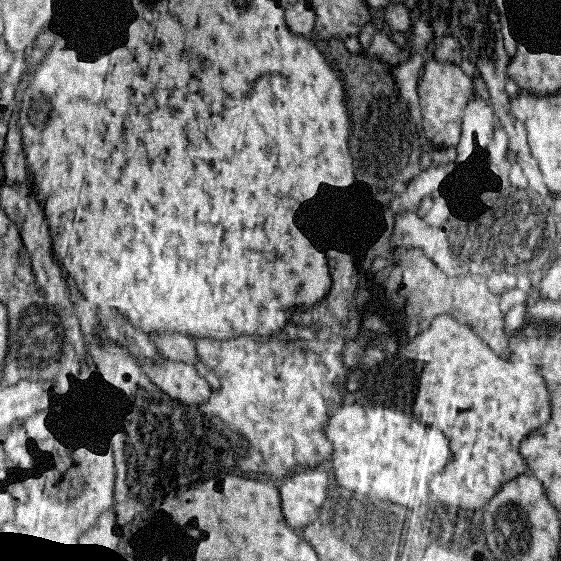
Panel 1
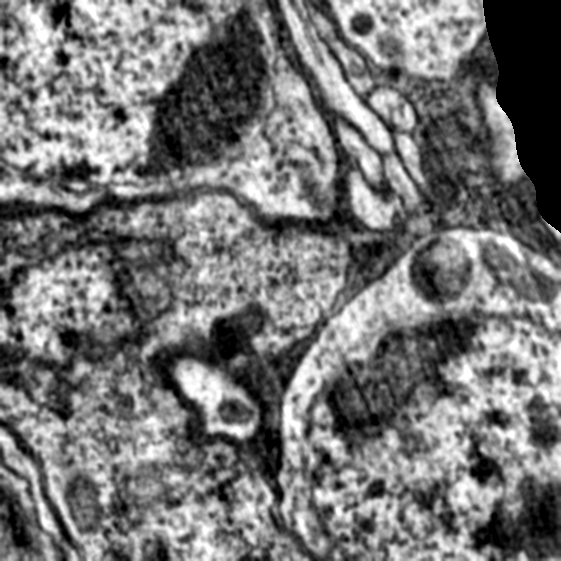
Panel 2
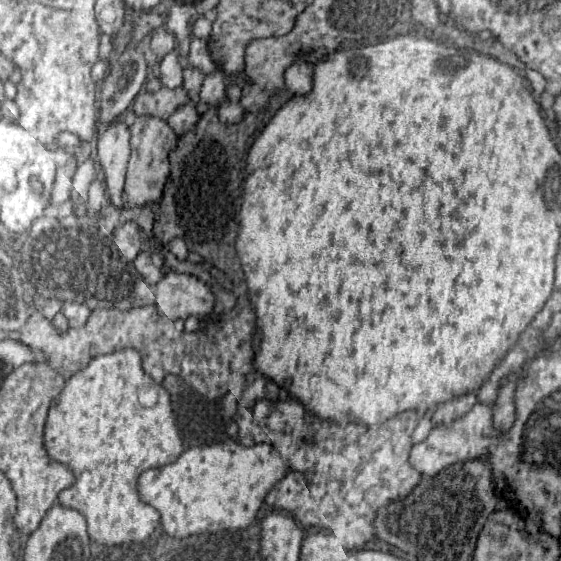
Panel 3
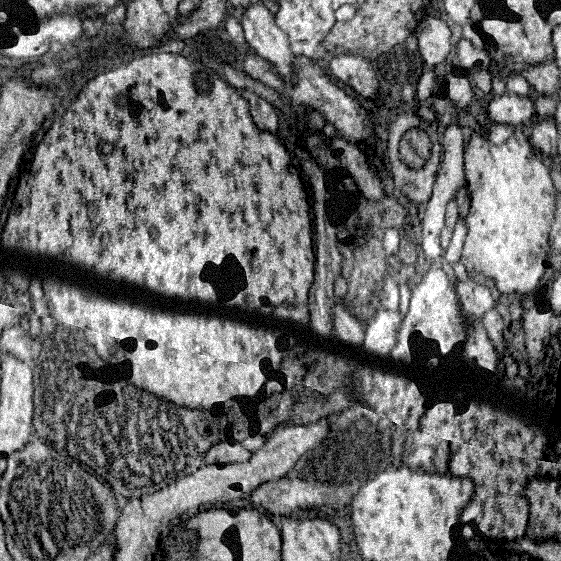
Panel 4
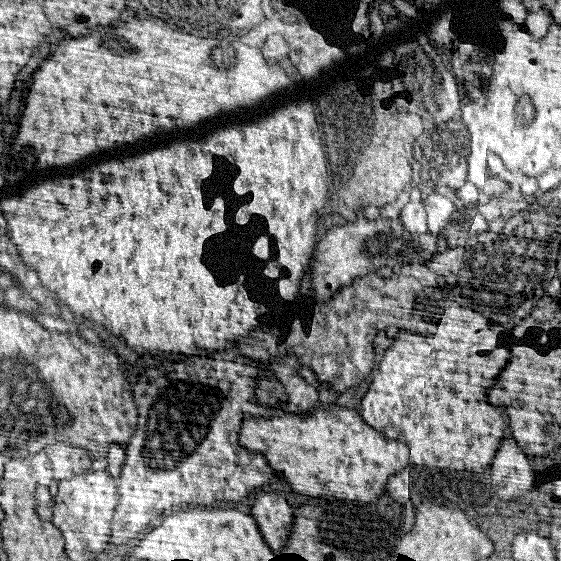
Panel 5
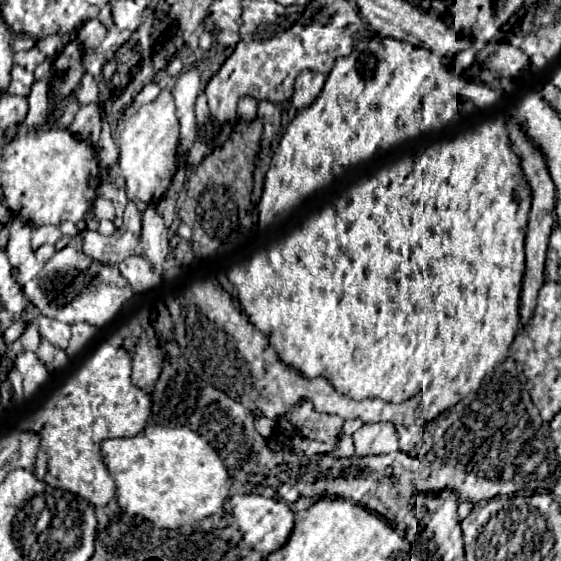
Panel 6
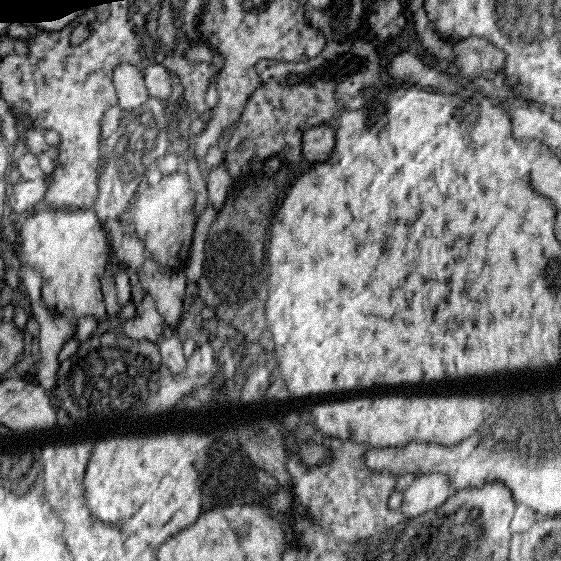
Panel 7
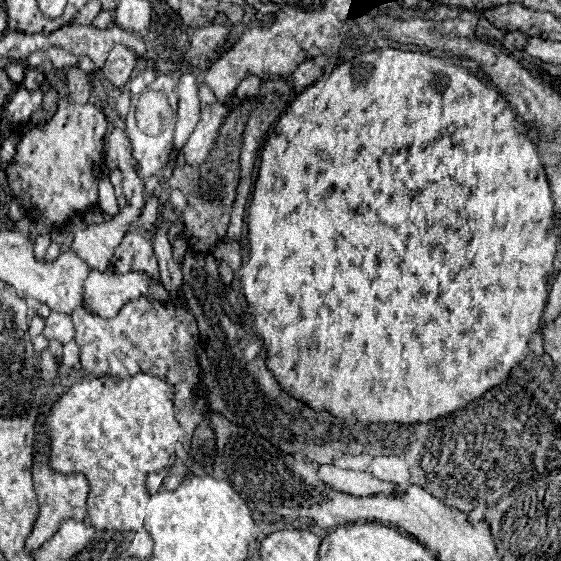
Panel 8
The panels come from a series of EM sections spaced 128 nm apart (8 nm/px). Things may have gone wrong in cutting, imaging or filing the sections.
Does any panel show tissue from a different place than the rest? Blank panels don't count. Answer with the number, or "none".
2

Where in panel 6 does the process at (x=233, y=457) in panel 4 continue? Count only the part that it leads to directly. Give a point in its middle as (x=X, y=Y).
(x=374, y=439)

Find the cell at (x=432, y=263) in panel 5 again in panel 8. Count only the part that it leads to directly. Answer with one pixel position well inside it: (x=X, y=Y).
(x=60, y=327)

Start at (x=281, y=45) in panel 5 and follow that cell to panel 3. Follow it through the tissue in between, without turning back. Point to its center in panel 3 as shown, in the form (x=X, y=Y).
(x=298, y=77)

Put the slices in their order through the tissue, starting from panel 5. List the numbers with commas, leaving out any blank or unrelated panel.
5, 3, 1, 7, 6, 8, 4

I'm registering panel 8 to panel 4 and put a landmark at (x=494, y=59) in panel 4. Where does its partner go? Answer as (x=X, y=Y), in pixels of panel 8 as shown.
(x=79, y=28)

